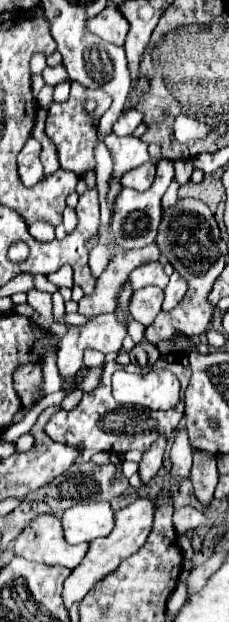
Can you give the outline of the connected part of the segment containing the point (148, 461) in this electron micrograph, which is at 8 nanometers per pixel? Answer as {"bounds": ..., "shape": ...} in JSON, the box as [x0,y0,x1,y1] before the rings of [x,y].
{"bounds":[140,434,166,482],"shape":[[[164,434],[158,436],[156,442],[152,442],[152,446],[144,452],[142,460],[140,460],[140,478],[142,482],[150,482],[152,476],[160,470],[162,460],[164,460],[164,448],[166,448],[166,438]]]}

